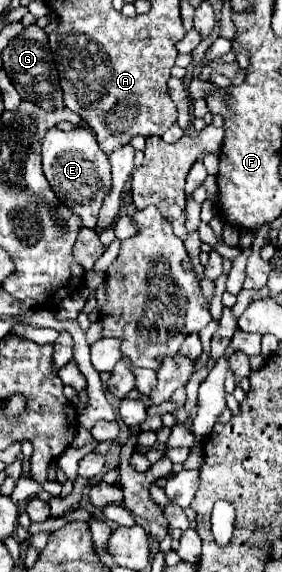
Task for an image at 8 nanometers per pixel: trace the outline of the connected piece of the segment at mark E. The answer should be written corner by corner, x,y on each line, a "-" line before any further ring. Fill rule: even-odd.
50,128
42,138
42,166
56,198
60,198
64,206
68,206
82,218
84,228
96,228
98,210
104,198
110,194
112,178
108,156
100,150
92,130
74,128
70,132
64,132
58,128

